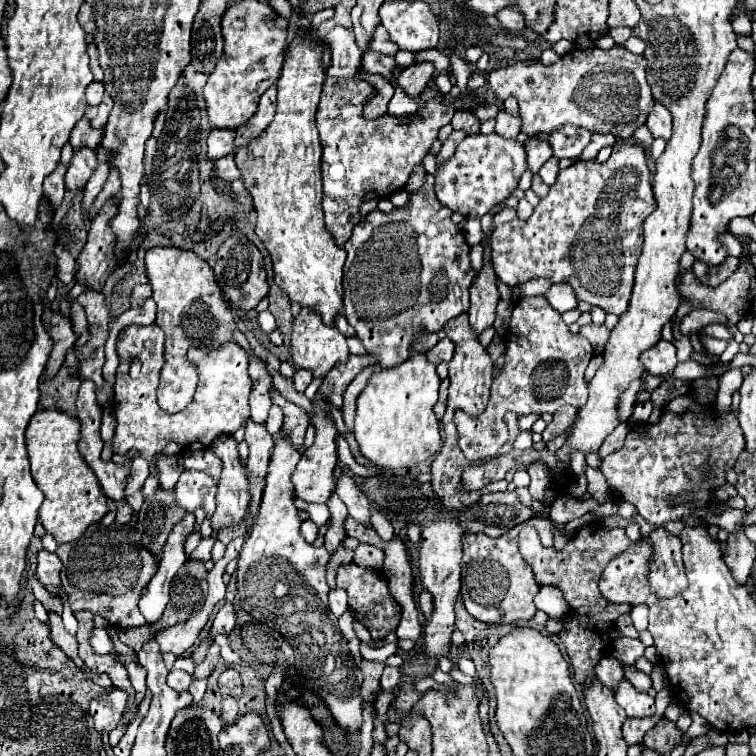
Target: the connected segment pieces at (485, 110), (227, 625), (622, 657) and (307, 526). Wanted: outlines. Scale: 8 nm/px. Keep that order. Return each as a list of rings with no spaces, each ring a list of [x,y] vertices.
[[[491,102],[491,104],[485,104],[485,106],[479,106],[477,110],[473,110],[475,112],[475,116],[483,122],[483,120],[487,120],[487,118],[495,118],[497,116],[497,112],[499,112],[499,106],[495,104],[495,102]]]
[[[227,602],[221,606],[221,610],[217,612],[217,616],[213,620],[211,636],[213,634],[229,634],[233,628],[235,628],[235,608],[231,602]]]
[[[621,636],[613,642],[611,654],[626,666],[635,666],[636,661],[643,656],[645,647],[639,639]]]
[[[310,519],[302,522],[301,527],[301,534],[305,538],[305,540],[312,544],[315,539],[317,538],[317,534],[319,531],[319,528],[316,526],[314,522],[312,522]]]

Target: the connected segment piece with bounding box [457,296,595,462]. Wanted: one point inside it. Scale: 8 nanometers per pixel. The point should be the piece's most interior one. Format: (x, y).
(544, 364)

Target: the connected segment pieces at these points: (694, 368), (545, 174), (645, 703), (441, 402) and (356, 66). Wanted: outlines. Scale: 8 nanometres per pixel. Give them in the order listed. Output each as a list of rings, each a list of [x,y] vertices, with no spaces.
[[[692,359],[678,362],[673,370],[673,376],[676,379],[693,381],[695,378],[701,378],[701,376],[707,376],[711,370],[711,366],[699,366],[697,362],[693,362]]]
[[[549,158],[539,172],[539,176],[543,178],[543,182],[547,186],[553,186],[553,182],[557,180],[557,174],[559,174],[559,160],[557,158]]]
[[[621,680],[615,692],[617,704],[627,712],[629,718],[645,718],[655,712],[653,698],[647,692],[635,690],[635,686],[629,680]]]
[[[443,380],[441,382],[441,388],[439,388],[439,400],[437,400],[437,404],[433,406],[433,412],[435,412],[435,416],[441,420],[443,418],[443,414],[445,414],[445,406],[447,406],[447,388],[449,388],[449,380]]]
[[[335,26],[325,38],[325,46],[331,52],[331,66],[327,76],[335,78],[355,78],[357,74],[365,74],[361,70],[361,50],[355,44],[355,34],[349,28]]]

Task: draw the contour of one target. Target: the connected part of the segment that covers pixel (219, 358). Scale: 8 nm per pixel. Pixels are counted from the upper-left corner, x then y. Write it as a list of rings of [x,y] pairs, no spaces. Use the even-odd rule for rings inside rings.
[[[157,324],[151,326],[125,326],[117,338],[117,356],[119,368],[113,386],[113,414],[117,420],[115,438],[113,438],[113,452],[127,456],[129,452],[139,452],[145,460],[151,462],[151,474],[157,476],[155,460],[159,454],[179,456],[191,450],[205,450],[213,444],[215,438],[227,436],[239,430],[243,420],[249,416],[249,392],[251,392],[251,378],[247,372],[249,354],[237,342],[223,342],[217,348],[189,348],[189,360],[199,370],[199,386],[197,394],[191,404],[177,414],[167,414],[157,406],[157,378],[163,358],[163,342],[165,334]],[[133,358],[141,360],[141,374],[139,378],[129,378],[127,370]]]

